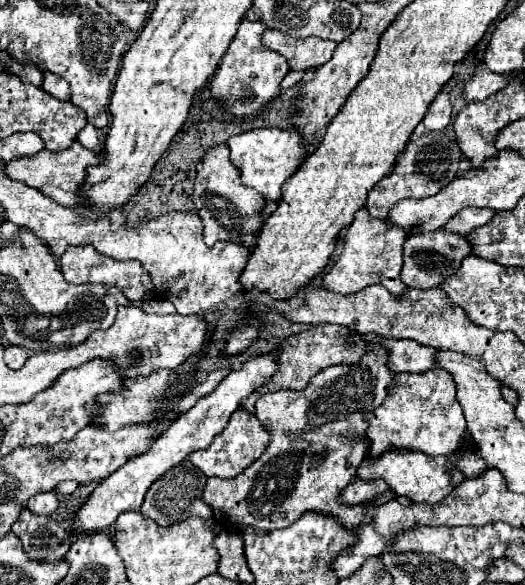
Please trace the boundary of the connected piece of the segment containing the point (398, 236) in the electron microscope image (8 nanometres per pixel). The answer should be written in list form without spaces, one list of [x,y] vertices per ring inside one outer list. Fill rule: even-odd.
[[[366,207],[360,209],[354,215],[352,225],[346,231],[344,239],[344,251],[340,253],[338,261],[332,265],[332,269],[324,275],[322,285],[328,287],[330,291],[340,291],[340,293],[356,293],[368,285],[384,285],[394,297],[404,295],[408,289],[402,279],[402,245],[404,245],[406,233],[400,227],[390,227],[386,221],[374,219],[368,215]]]

